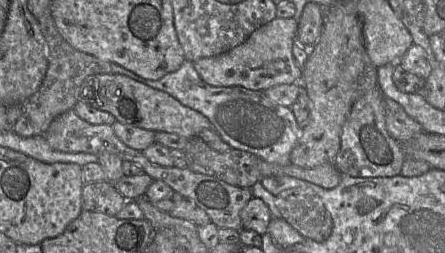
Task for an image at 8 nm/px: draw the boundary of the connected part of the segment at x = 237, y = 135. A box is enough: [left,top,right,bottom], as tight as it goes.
[111,60,302,164]

